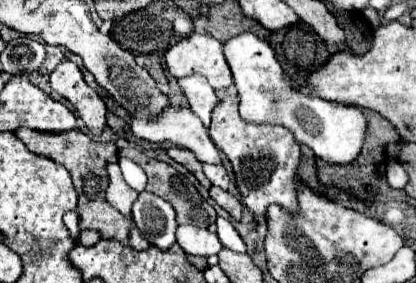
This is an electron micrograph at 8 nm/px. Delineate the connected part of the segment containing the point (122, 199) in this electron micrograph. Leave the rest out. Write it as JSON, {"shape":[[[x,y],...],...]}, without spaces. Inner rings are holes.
{"shape":[[[111,163],[107,166],[109,184],[105,192],[106,200],[125,218],[131,218],[131,204],[137,200],[137,192],[127,186],[127,182],[121,176],[119,164]]]}

